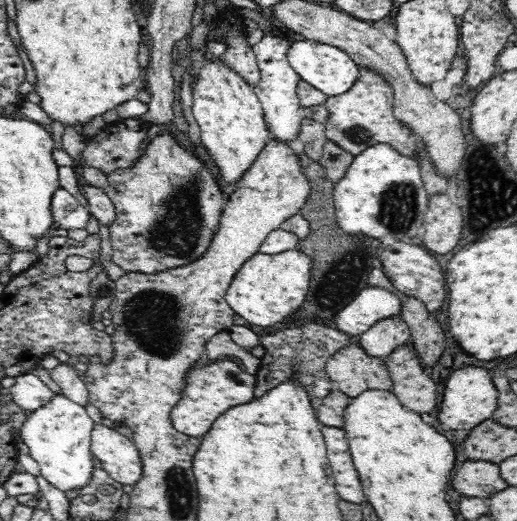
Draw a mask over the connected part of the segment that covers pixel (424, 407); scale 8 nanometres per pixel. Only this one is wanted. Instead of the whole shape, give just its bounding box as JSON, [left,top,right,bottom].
[385,344,437,413]

